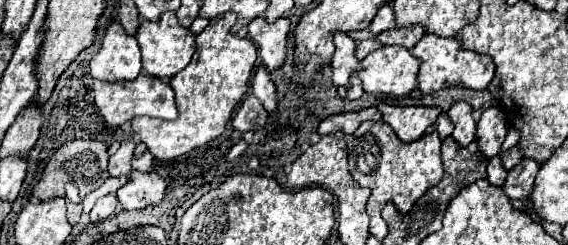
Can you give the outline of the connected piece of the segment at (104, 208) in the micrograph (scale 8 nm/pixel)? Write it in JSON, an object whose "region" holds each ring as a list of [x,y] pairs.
{"region":[[[115,193],[101,197],[101,199],[95,203],[95,207],[91,209],[91,221],[99,221],[99,219],[109,217],[109,215],[115,211],[115,205],[117,205]]]}

